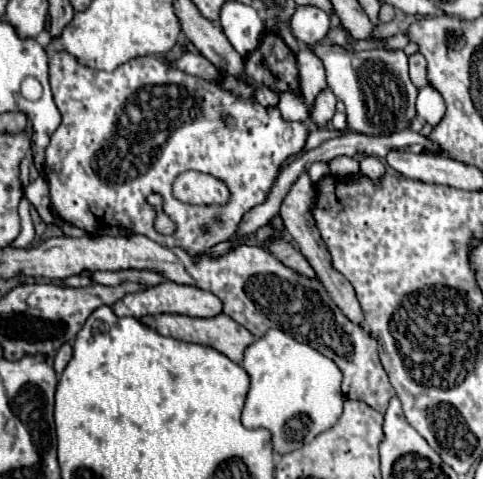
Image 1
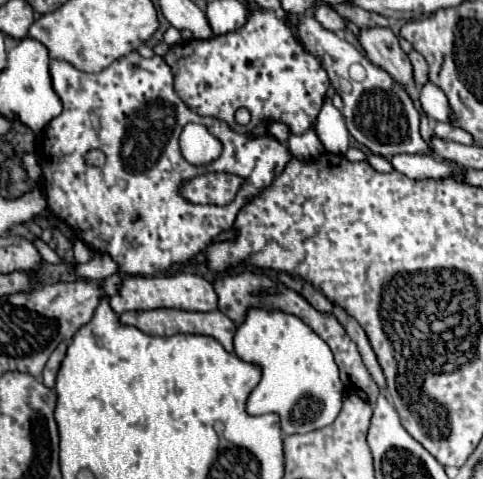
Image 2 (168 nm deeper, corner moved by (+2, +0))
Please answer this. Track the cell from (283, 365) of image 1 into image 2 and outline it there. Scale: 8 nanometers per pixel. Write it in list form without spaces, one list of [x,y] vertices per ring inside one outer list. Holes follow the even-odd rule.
[[[249,309],[245,323],[235,333],[235,355],[261,369],[261,381],[247,399],[249,415],[257,417],[265,413],[277,413],[283,435],[303,435],[327,427],[337,419],[343,401],[343,385],[339,381],[333,353],[329,351],[329,345],[321,337],[317,337],[301,319],[285,315],[281,311],[267,313],[263,309]]]

